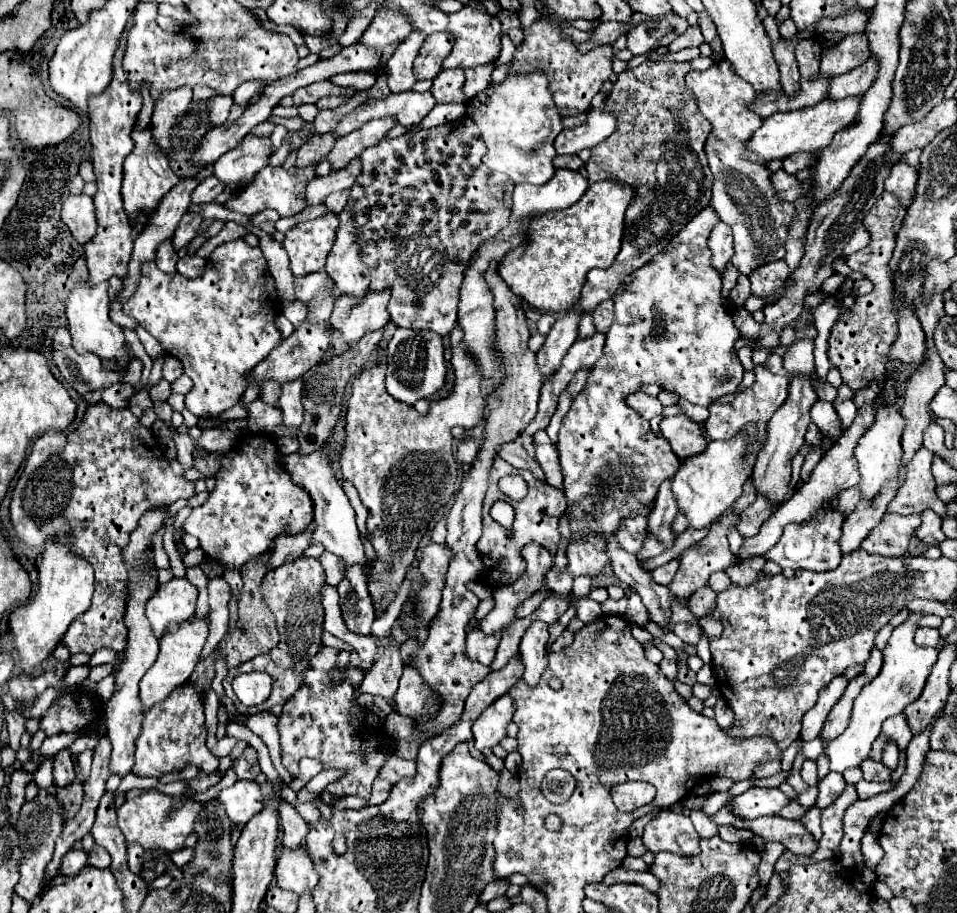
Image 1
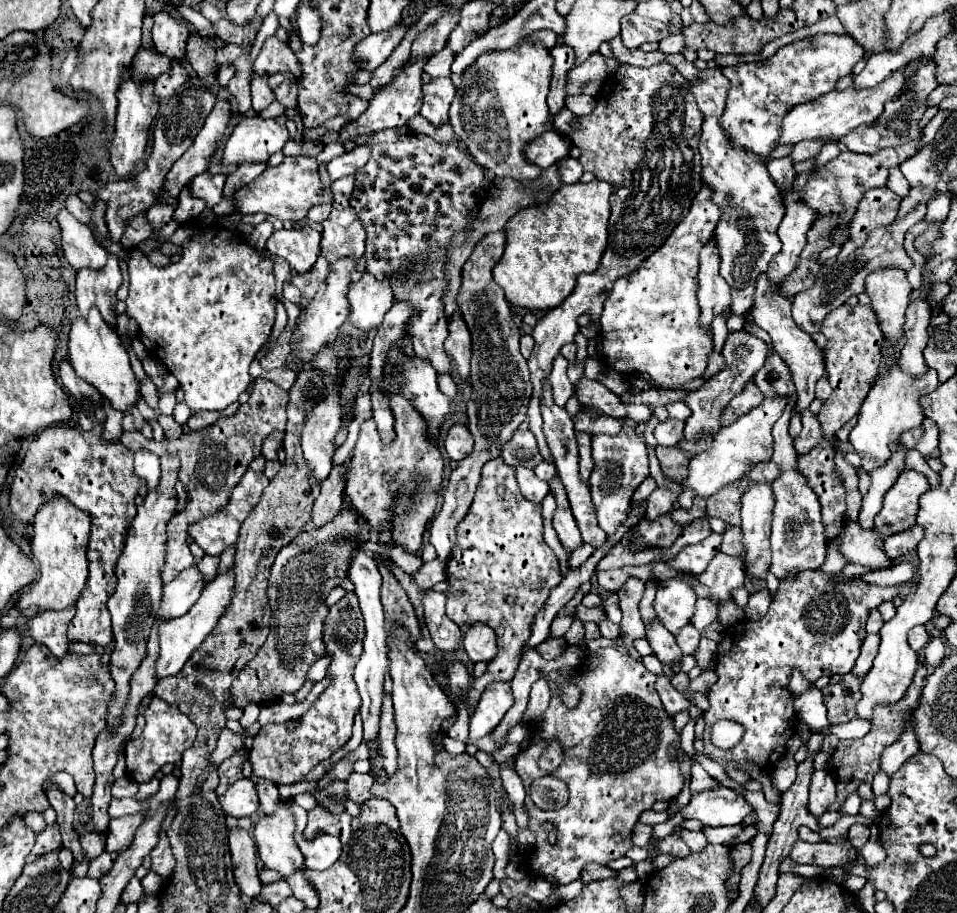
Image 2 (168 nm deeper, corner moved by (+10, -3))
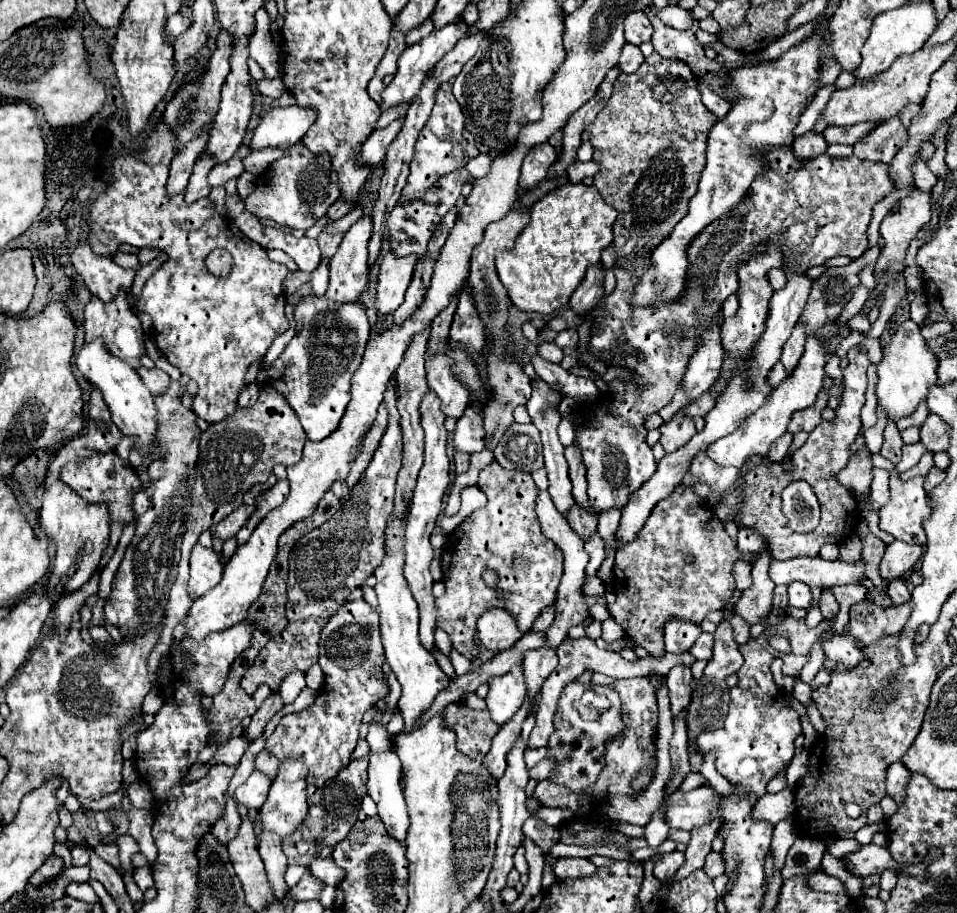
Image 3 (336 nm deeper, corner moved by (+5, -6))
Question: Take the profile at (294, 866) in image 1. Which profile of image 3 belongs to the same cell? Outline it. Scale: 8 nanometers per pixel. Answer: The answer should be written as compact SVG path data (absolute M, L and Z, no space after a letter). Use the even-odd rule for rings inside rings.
M282 761L272 781L266 803L260 809L262 827L276 831L280 837L290 835L308 813L306 803L308 767L302 761Z

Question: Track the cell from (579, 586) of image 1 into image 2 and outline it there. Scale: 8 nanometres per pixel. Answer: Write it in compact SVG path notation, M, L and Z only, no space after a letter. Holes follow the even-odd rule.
M583 544L583 548L579 546L579 550L575 550L571 554L571 558L569 558L569 568L571 570L577 570L577 566L583 564L591 554L593 554L593 548L589 548L589 544Z

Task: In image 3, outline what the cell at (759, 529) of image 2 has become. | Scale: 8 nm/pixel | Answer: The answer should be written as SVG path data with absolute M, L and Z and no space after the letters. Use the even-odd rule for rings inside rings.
M762 551L758 553L754 565L752 565L752 587L746 589L738 603L736 603L736 615L740 615L748 625L760 623L772 609L772 591L774 583L768 577L768 565L770 565L770 553Z

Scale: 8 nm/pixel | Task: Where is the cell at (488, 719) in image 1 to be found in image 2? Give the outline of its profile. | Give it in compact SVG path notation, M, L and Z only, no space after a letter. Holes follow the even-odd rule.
M495 682L487 686L469 722L469 742L477 742L485 734L491 734L511 704L513 694L509 682Z

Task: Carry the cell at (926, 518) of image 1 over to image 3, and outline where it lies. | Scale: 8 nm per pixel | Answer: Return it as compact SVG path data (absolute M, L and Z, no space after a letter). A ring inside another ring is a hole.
M894 541L886 547L884 559L880 563L880 577L884 579L884 585L888 587L894 579L902 579L922 557L920 545L910 545L904 541Z

